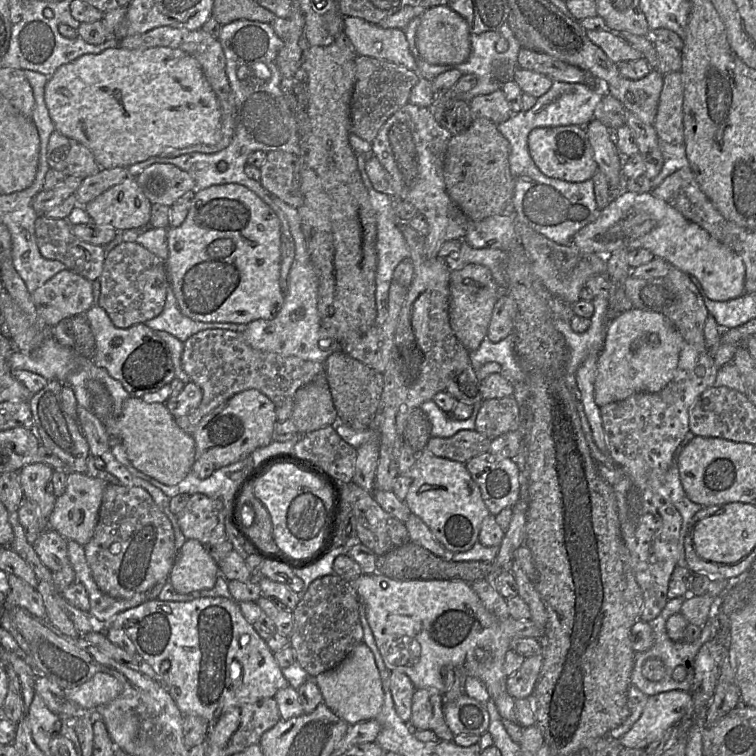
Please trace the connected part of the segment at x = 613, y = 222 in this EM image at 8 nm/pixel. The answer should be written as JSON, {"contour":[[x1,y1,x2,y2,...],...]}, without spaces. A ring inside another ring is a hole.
{"contour":[[624,189,617,192,597,218,574,235,570,244,584,252,603,256,619,249,645,248,656,258,696,277,711,300,726,301,745,294,742,258,674,207,654,196,652,191,636,193]]}

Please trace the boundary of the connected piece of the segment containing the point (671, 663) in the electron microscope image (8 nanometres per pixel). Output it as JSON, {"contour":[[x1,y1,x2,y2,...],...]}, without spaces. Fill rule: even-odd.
{"contour":[[685,596,676,597,667,600,667,603,661,613,649,621,653,633,654,633,654,644,650,649,643,652,636,652,634,659,634,667,631,674,631,684,641,690,647,696,655,695,660,692,669,691,673,689,679,689,683,691,689,691,693,681,693,668,692,663,697,654,699,648,708,640,717,637,723,629,720,619,716,615,710,616,706,623,702,626,700,636,691,642,683,641,672,641,667,635,665,629,665,623,669,616,680,613,681,605,684,601],[658,658,662,660,665,667,665,676,659,681,650,681,646,679,642,674,642,666,646,659]]}

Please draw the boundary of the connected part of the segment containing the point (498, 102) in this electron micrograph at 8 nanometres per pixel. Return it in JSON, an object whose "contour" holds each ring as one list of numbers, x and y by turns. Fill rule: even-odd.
{"contour":[[501,89,489,94,475,96,468,104,474,118,486,118,495,124,507,120,512,115]]}

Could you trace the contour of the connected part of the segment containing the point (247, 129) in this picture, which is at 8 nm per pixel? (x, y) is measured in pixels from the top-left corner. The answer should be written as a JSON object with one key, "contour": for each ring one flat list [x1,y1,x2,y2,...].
{"contour":[[237,20,222,25,217,37,225,56,225,72,234,99,235,130,231,143,216,153,193,152,179,157,151,157,143,162,129,166,130,177,136,178,147,167,154,164,172,164,187,172,195,182,195,191,213,185,234,183,242,185,255,193,277,215,281,223,280,240,280,283,285,293,291,261,295,257,295,244,288,221,283,212,275,205,271,194,261,183,252,180,244,172,248,156,257,150,264,152,281,150,298,157,300,153,300,135,303,121,296,111,290,108,287,96,281,89,281,75,276,65,276,57,283,46,272,29,271,24,251,20]]}

